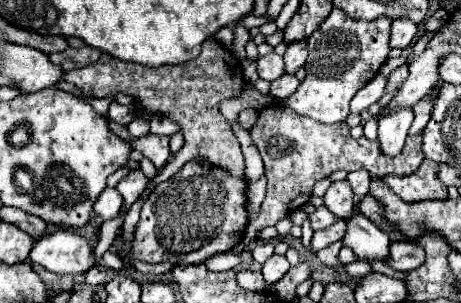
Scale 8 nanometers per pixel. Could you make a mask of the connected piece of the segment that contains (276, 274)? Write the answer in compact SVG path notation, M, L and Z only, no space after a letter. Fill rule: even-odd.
M274 254L274 256L268 258L268 260L264 262L264 266L262 266L264 280L266 280L268 284L276 284L276 282L288 272L288 268L290 268L290 264L288 264L286 256L278 256L278 254Z

